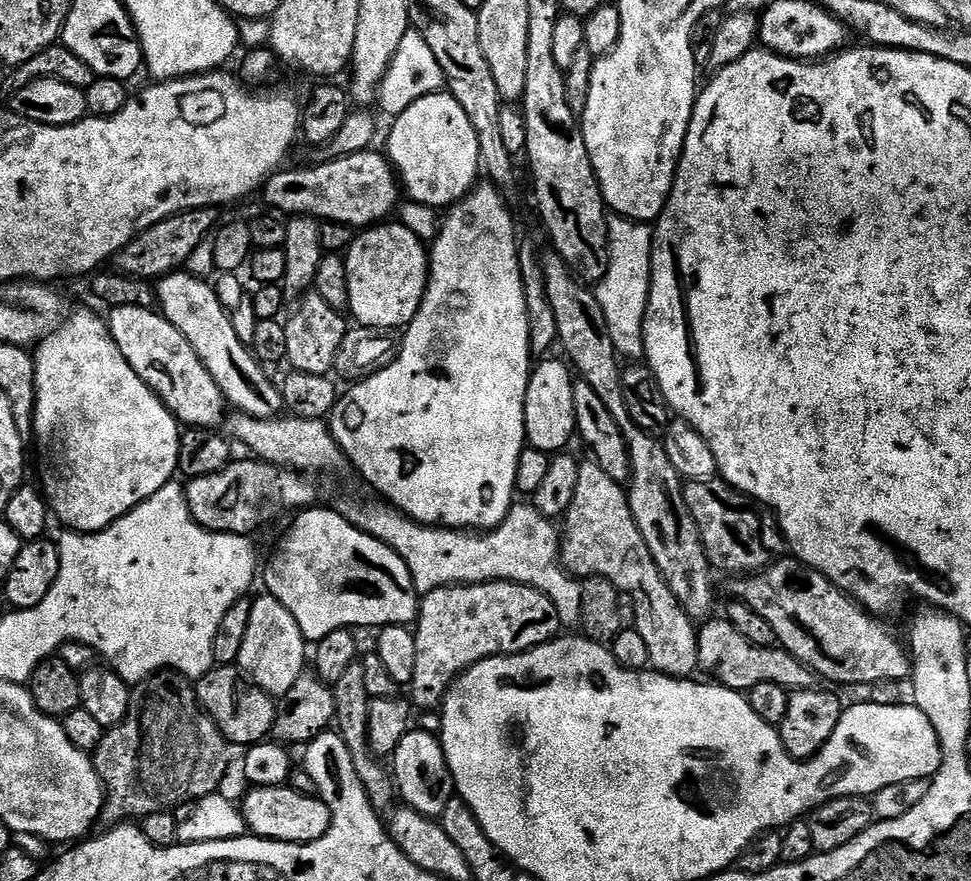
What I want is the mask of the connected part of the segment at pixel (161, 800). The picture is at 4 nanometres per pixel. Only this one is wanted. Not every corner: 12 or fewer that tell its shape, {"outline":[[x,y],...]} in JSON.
{"outline":[[175,670],[131,689],[125,719],[94,749],[109,825],[217,791],[212,760],[192,764],[176,712],[201,708]]}

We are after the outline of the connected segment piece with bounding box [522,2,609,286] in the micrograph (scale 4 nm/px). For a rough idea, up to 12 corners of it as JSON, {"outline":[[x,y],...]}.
{"outline":[[559,3],[530,6],[524,152],[558,252],[585,285],[608,216],[565,69]]}

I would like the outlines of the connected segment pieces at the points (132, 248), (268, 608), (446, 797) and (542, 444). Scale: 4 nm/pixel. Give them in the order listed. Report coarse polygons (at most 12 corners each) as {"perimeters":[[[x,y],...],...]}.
{"perimeters":[[[190,208],[132,237],[119,271],[159,278],[183,269],[217,227]],[[269,594],[252,600],[238,664],[286,695],[306,672],[302,630]],[[410,730],[390,763],[399,799],[443,817],[454,799],[444,746]],[[544,358],[528,377],[524,435],[560,454],[577,435],[574,372]]]}

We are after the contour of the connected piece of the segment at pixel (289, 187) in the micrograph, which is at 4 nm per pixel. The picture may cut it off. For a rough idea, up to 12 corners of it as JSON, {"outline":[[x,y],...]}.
{"outline":[[383,151],[280,170],[280,214],[347,224],[387,221],[402,188]]}

